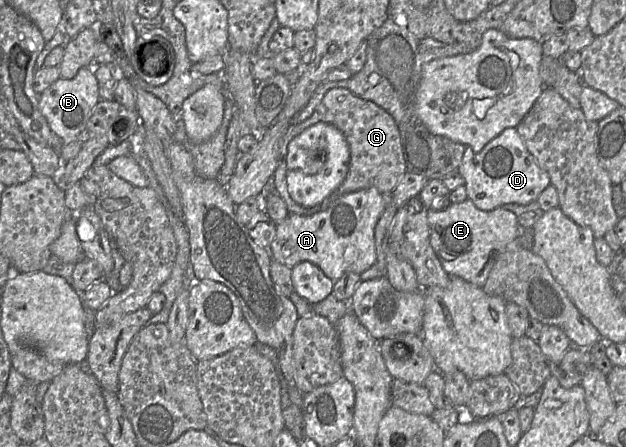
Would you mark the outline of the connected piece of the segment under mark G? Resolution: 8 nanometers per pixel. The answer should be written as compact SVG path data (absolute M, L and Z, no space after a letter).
M333 88L326 92L309 118L298 124L291 124L284 137L280 149L280 160L273 179L275 192L285 201L290 214L310 216L326 210L299 205L292 200L287 188L288 144L305 129L318 122L325 122L339 129L350 148L349 171L344 182L338 188L338 197L359 190L375 188L385 196L387 205L390 202L390 194L407 173L399 129L393 117L372 101L362 99L345 88Z

